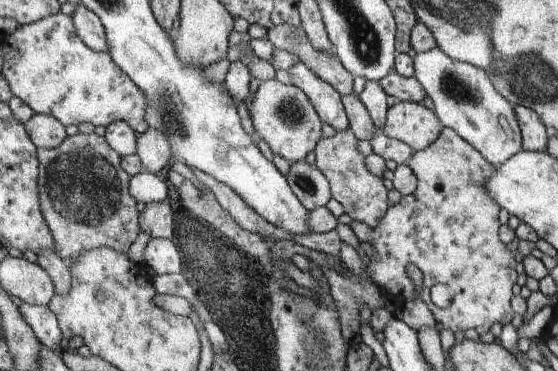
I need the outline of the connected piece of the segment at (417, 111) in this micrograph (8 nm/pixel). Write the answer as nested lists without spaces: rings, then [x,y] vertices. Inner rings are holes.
[[[401,101],[389,108],[388,120],[382,132],[386,134],[388,138],[404,142],[404,144],[413,151],[422,151],[429,149],[429,147],[441,137],[440,130],[444,128],[444,126],[440,126],[440,122],[438,122],[438,118],[434,116],[434,112],[428,110],[426,106],[422,106],[422,104],[416,102]]]

